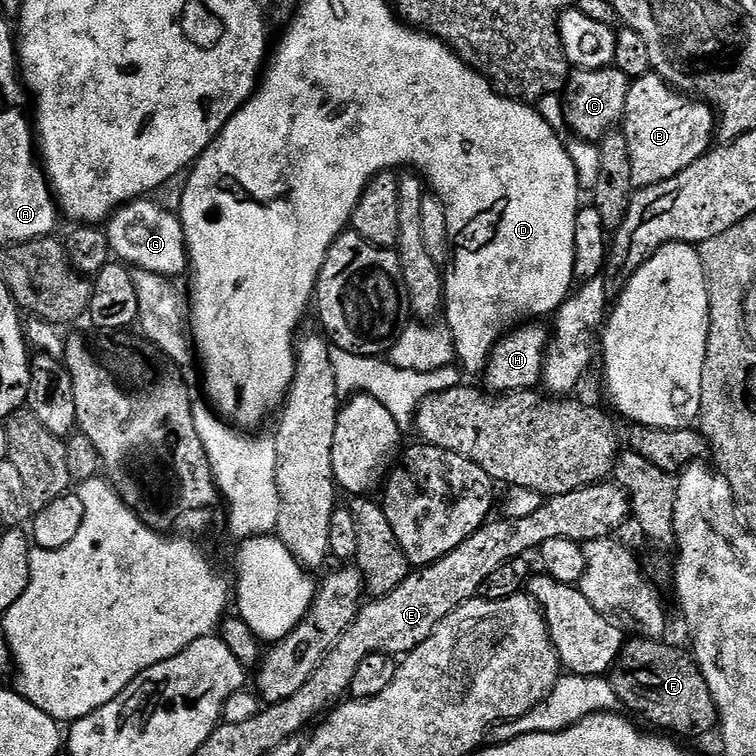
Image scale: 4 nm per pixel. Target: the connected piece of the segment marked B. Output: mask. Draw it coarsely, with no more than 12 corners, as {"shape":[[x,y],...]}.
{"shape":[[653,71],[628,85],[633,185],[705,156],[718,117]]}

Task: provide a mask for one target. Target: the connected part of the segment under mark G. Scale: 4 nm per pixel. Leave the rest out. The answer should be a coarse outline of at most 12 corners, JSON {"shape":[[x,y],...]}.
{"shape":[[155,199],[107,221],[111,255],[169,278],[189,271],[179,215]]}

